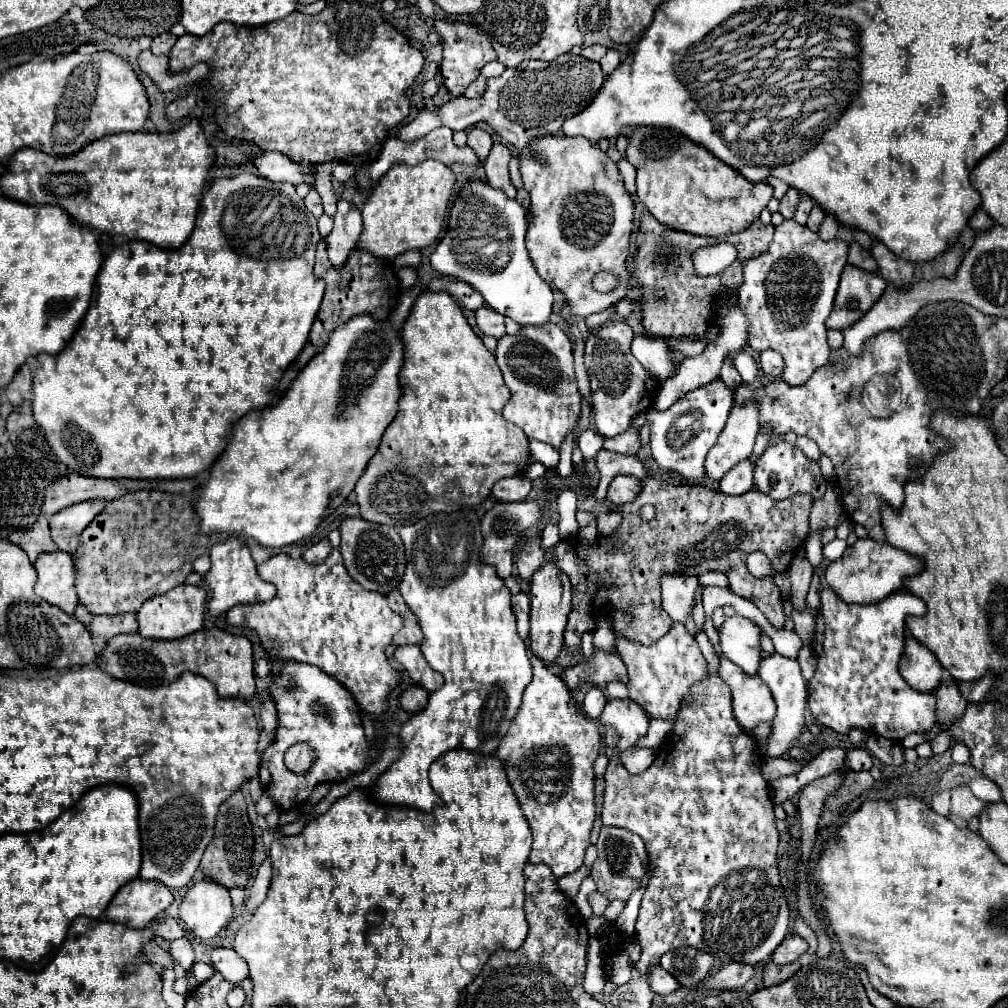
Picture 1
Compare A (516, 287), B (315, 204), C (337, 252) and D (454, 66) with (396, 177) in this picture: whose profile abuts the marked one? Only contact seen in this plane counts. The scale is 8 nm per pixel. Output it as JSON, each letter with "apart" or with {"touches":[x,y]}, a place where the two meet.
{"A":{"touches":[450,205]},"B":"apart","C":{"touches":[362,229]},"D":"apart"}

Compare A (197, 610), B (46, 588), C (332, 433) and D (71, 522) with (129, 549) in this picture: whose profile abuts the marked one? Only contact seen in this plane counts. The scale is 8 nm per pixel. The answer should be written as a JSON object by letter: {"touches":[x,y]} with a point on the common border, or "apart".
{"A":{"touches":[157,595]},"B":{"touches":[74,578]},"C":{"touches":[198,522]},"D":{"touches":[85,527]}}

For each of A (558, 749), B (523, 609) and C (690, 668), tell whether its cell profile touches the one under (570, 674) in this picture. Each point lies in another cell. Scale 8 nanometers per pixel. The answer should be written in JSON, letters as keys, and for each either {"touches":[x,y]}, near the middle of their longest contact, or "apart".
{"A":{"touches":[565,685]},"B":"apart","C":{"touches":[623,663]}}

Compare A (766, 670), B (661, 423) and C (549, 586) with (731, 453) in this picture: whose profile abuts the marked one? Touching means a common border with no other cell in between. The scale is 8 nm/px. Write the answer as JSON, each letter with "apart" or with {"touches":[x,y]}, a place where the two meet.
{"A":"apart","B":{"touches":[716,440]},"C":"apart"}

